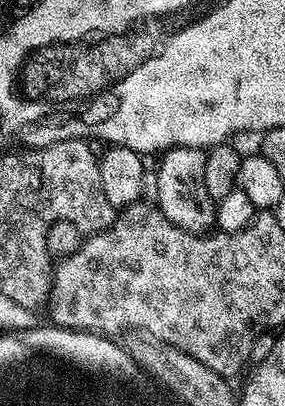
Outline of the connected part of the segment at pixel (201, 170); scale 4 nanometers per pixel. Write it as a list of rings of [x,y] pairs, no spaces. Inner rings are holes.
[[[169,149],[156,169],[156,201],[161,213],[182,231],[207,234],[216,224],[216,202],[206,191],[206,152],[203,149]]]

